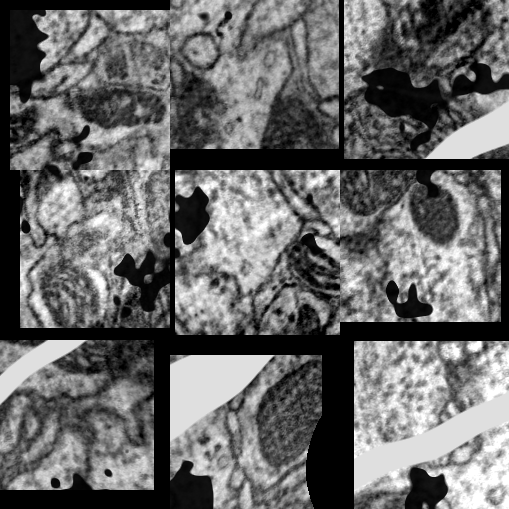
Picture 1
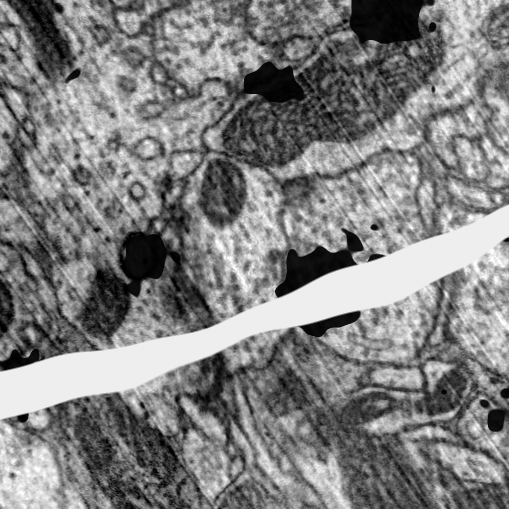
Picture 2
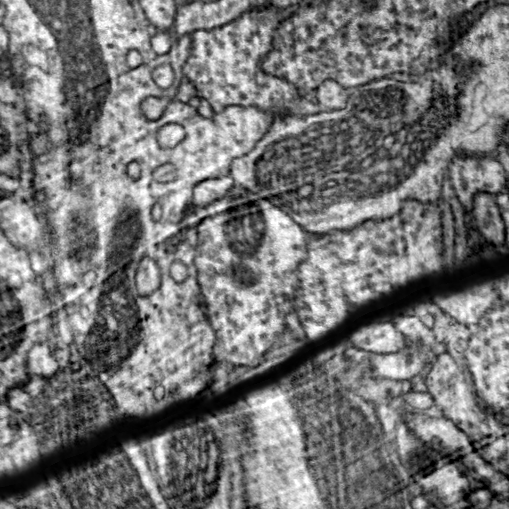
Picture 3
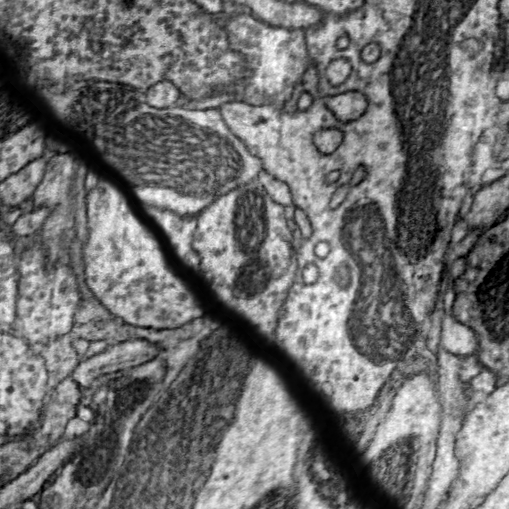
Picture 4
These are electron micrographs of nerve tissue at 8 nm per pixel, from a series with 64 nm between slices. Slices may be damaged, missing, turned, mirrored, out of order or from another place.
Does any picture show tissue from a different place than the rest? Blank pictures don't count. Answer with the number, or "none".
none

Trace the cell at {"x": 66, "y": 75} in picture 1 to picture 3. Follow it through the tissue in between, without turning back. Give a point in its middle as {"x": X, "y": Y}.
{"x": 383, "y": 338}

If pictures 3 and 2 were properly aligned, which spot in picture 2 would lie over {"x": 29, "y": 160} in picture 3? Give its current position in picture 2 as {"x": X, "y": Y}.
{"x": 5, "y": 147}

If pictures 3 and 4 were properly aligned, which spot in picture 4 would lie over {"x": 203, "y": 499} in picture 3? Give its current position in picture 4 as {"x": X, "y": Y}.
{"x": 331, "y": 496}

